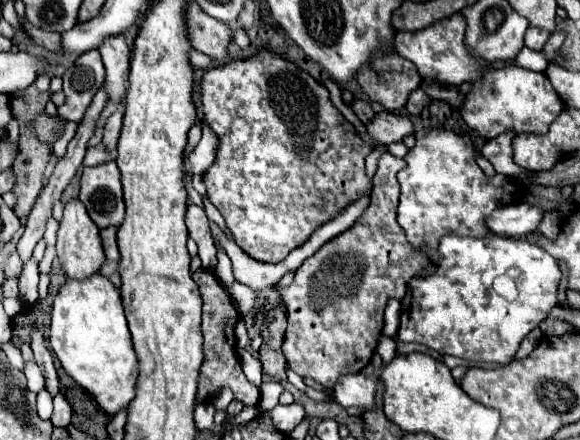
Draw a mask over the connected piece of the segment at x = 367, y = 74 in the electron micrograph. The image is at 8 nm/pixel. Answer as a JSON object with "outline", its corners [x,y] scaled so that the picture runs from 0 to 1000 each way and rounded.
{"outline":[[[664,123],[664,132],[647,132],[647,141],[626,150],[626,159],[616,164],[616,186],[640,227],[681,255],[691,250],[705,214],[726,195],[726,173],[712,141],[688,123]]]}

